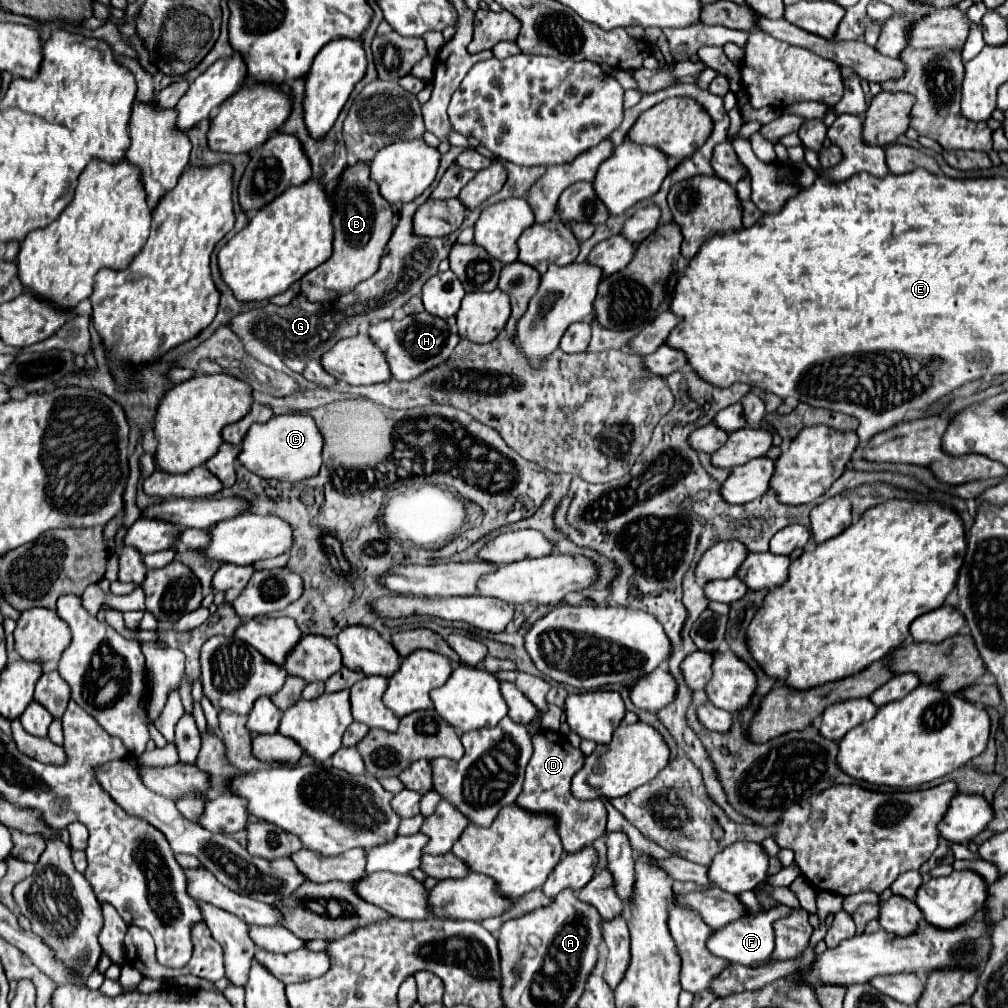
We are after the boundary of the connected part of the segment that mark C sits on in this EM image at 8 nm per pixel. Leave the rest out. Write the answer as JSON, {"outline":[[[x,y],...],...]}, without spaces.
{"outline":[[[286,413],[286,415],[274,415],[266,423],[252,425],[242,441],[238,461],[248,471],[264,479],[300,481],[320,471],[322,465],[320,453],[322,453],[322,435],[312,417],[306,413]]]}

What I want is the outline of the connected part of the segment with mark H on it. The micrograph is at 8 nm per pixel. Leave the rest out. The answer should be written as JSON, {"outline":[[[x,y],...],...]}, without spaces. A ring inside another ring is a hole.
{"outline":[[[426,311],[416,313],[416,315],[406,315],[402,319],[392,317],[392,319],[378,321],[376,325],[372,325],[368,329],[368,337],[384,353],[392,379],[396,379],[396,381],[412,381],[414,377],[420,377],[422,373],[430,371],[432,367],[444,363],[460,341],[458,333],[454,333],[448,327],[446,319],[434,317]]]}

